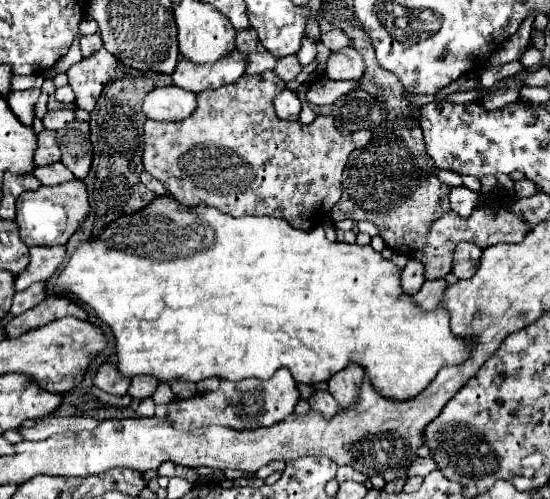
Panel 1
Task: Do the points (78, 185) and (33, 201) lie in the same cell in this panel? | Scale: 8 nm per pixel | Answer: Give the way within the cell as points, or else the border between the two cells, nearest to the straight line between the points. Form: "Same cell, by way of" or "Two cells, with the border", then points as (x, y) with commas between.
Same cell, by way of (35, 199)

